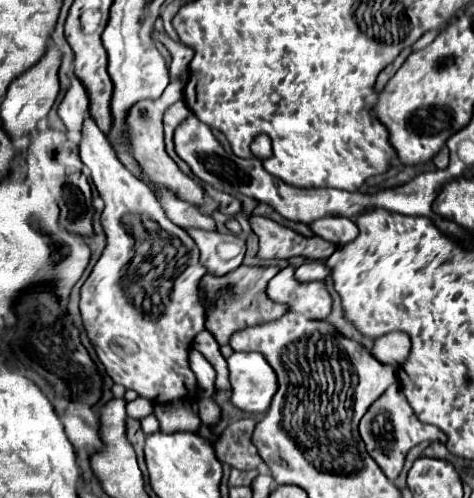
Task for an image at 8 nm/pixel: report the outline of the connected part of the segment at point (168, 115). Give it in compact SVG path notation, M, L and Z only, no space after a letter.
M176 101L174 105L170 105L168 109L166 109L166 113L164 113L164 135L166 135L166 151L168 151L168 155L182 167L182 169L186 169L188 171L188 165L176 155L176 151L172 149L174 147L174 143L172 143L172 133L174 133L174 129L188 117L188 113L190 113L190 109L186 107L186 103L184 101Z

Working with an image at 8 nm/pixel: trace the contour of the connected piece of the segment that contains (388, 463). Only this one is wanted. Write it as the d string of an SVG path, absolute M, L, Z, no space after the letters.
M394 383L392 387L388 387L388 391L376 403L372 403L372 407L368 409L368 413L360 421L360 437L366 443L366 451L380 465L380 469L384 471L384 475L390 481L394 481L398 477L398 473L402 471L406 453L416 443L420 443L420 441L444 441L444 435L442 433L438 435L436 431L438 429L432 429L432 437L430 437L430 429L424 427L424 425L420 425L420 421L416 419L414 411L408 405L408 401L404 399L404 393L398 389L398 383Z

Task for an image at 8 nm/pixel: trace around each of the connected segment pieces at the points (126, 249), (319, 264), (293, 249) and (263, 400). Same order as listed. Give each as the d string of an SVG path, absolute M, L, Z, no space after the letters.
M90 117L84 121L80 159L90 169L92 181L106 203L100 217L106 233L106 249L80 293L80 313L86 335L94 345L106 375L114 383L134 389L140 397L146 397L152 403L194 397L196 377L188 367L188 349L194 337L204 331L206 321L204 307L198 299L198 285L206 273L206 267L200 263L200 251L190 235L166 217L150 187L136 179L116 159L106 135L96 127L96 123L92 123Z
M306 261L296 269L296 279L302 283L308 281L324 281L330 275L328 265L324 261Z
M250 217L254 233L260 237L258 257L262 259L290 259L304 255L308 259L326 259L336 251L334 243L320 237L302 237L288 227L282 227L266 217Z
M232 353L226 359L226 363L230 371L230 385L232 385L230 403L244 413L266 413L272 395L276 393L276 375L272 367L268 367L268 363L264 363L264 357L256 353Z

